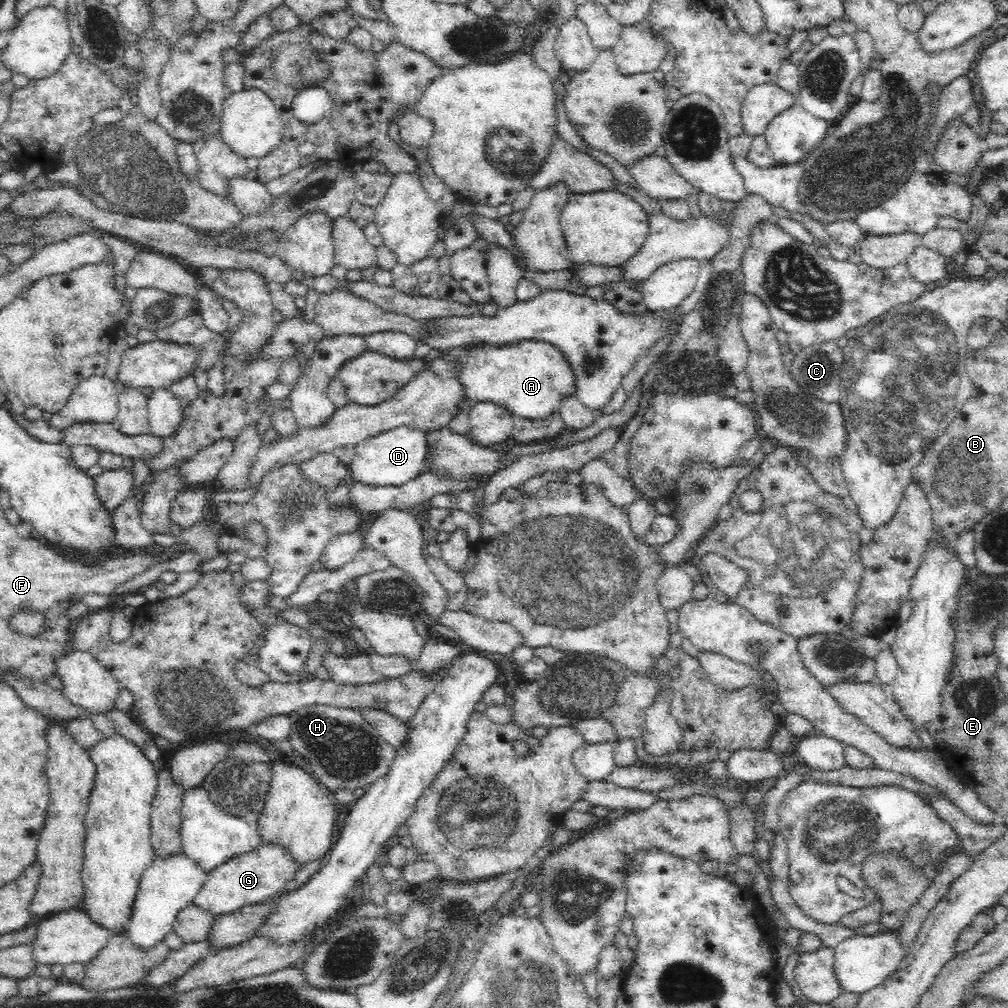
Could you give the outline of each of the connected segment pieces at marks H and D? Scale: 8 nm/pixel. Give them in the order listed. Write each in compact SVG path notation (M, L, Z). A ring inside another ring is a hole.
M314 704L288 715L291 723L292 749L302 754L313 770L313 776L330 792L346 788L367 788L382 778L395 759L397 749L386 743L376 728L351 708Z
M399 426L367 438L355 445L355 455L348 465L353 482L370 486L400 486L418 476L422 462L426 460L427 433Z

